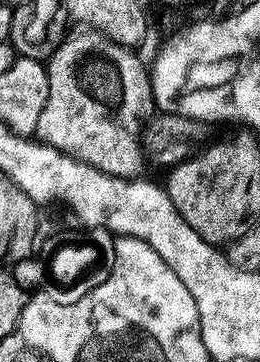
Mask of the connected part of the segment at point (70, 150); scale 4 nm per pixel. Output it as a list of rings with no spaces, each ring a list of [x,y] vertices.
[[[75,29],[64,37],[63,44],[46,60],[49,97],[45,101],[45,109],[41,109],[41,121],[37,121],[34,138],[70,159],[97,168],[101,173],[130,179],[138,176],[142,172],[139,170],[145,167],[140,149],[141,125],[148,122],[153,111],[151,80],[148,68],[143,68],[132,48],[122,47],[114,41],[107,43],[109,39],[94,29]]]

